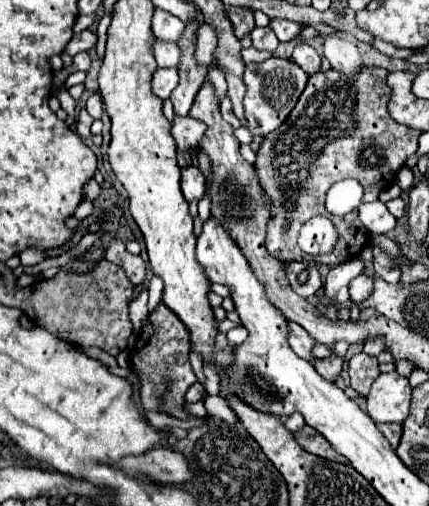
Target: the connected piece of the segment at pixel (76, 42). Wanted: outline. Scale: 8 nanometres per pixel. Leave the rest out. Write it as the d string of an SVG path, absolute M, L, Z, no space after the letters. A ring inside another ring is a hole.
M83 30L81 34L75 34L69 44L67 44L67 52L71 56L75 56L77 52L85 52L85 50L91 50L93 46L97 44L97 32L95 30Z

